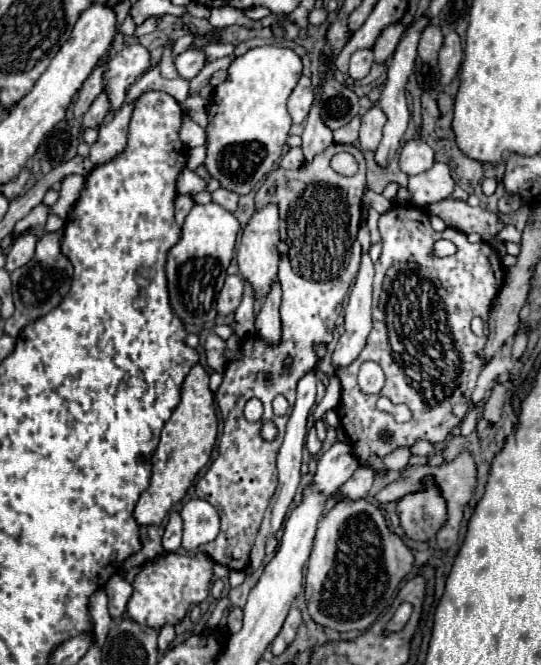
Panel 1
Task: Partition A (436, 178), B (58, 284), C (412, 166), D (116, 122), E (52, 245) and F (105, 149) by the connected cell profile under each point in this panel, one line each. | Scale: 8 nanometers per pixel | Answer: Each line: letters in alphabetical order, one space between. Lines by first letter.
A
B E
C
D F

